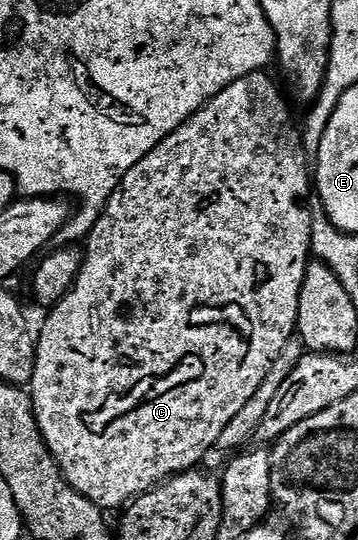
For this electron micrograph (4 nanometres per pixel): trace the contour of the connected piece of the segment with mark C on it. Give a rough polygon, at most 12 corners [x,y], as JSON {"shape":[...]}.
{"shape":[[266,72],[127,170],[28,393],[103,511],[295,337],[312,170]]}

